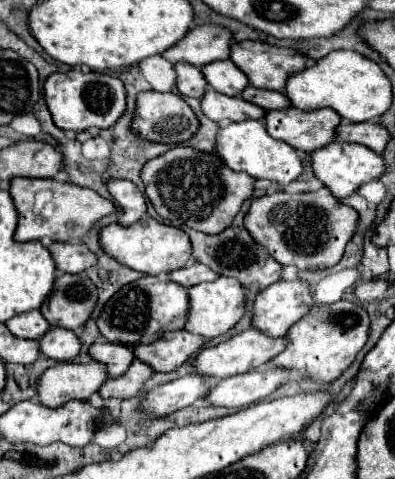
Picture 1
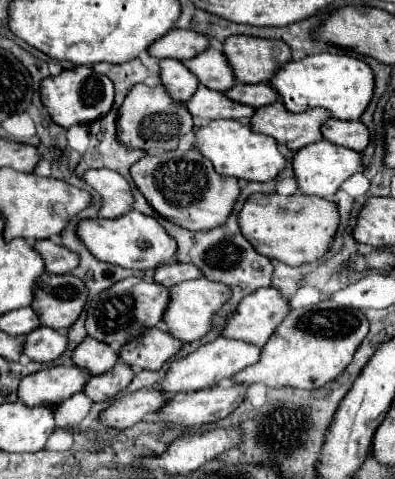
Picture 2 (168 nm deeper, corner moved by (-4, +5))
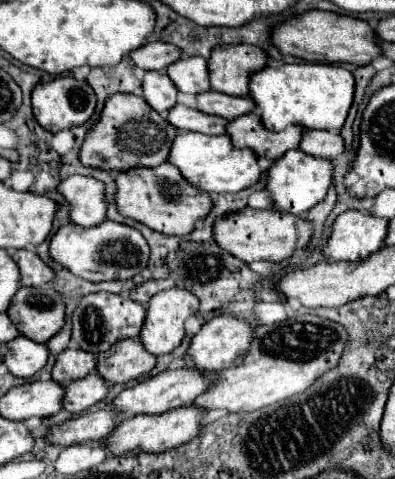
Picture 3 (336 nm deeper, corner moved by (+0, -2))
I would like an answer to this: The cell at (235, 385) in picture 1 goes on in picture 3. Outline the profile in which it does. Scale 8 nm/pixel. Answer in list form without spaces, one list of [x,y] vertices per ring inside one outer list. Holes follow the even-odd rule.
[[[190,404],[190,406],[182,406],[178,410],[162,412],[160,416],[124,418],[122,424],[114,430],[114,434],[108,436],[106,444],[108,444],[110,452],[114,452],[114,454],[124,454],[124,452],[130,452],[134,448],[142,448],[144,452],[154,452],[154,454],[166,452],[170,448],[186,444],[188,440],[194,440],[200,434],[204,416],[206,416],[206,412],[200,412],[200,408],[196,408],[196,404]]]

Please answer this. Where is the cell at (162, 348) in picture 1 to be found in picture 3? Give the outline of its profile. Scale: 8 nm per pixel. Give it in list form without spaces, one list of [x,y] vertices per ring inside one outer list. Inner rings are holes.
[[[138,338],[120,340],[98,356],[98,372],[110,384],[126,384],[148,376],[154,366],[156,356],[150,354]]]

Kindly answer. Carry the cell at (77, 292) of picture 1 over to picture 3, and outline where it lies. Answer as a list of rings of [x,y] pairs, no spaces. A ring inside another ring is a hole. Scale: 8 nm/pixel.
[[[44,284],[38,288],[20,288],[12,298],[8,316],[22,336],[48,342],[64,328],[66,308],[60,292]]]

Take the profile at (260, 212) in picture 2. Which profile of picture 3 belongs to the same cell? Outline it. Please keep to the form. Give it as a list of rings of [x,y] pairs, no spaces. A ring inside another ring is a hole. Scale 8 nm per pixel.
[[[242,208],[234,214],[228,214],[224,218],[218,218],[214,222],[214,238],[232,256],[254,262],[254,260],[268,260],[268,262],[282,262],[294,254],[294,250],[302,250],[312,240],[312,224],[308,224],[304,218],[284,214],[284,212],[272,212],[272,210],[254,210],[254,208]]]

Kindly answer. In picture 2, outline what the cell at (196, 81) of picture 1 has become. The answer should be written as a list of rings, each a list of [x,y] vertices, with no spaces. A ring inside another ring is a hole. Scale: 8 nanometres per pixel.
[[[176,59],[160,61],[160,83],[174,101],[182,103],[188,101],[188,97],[192,97],[192,93],[198,89],[196,77],[192,77],[192,73]]]

